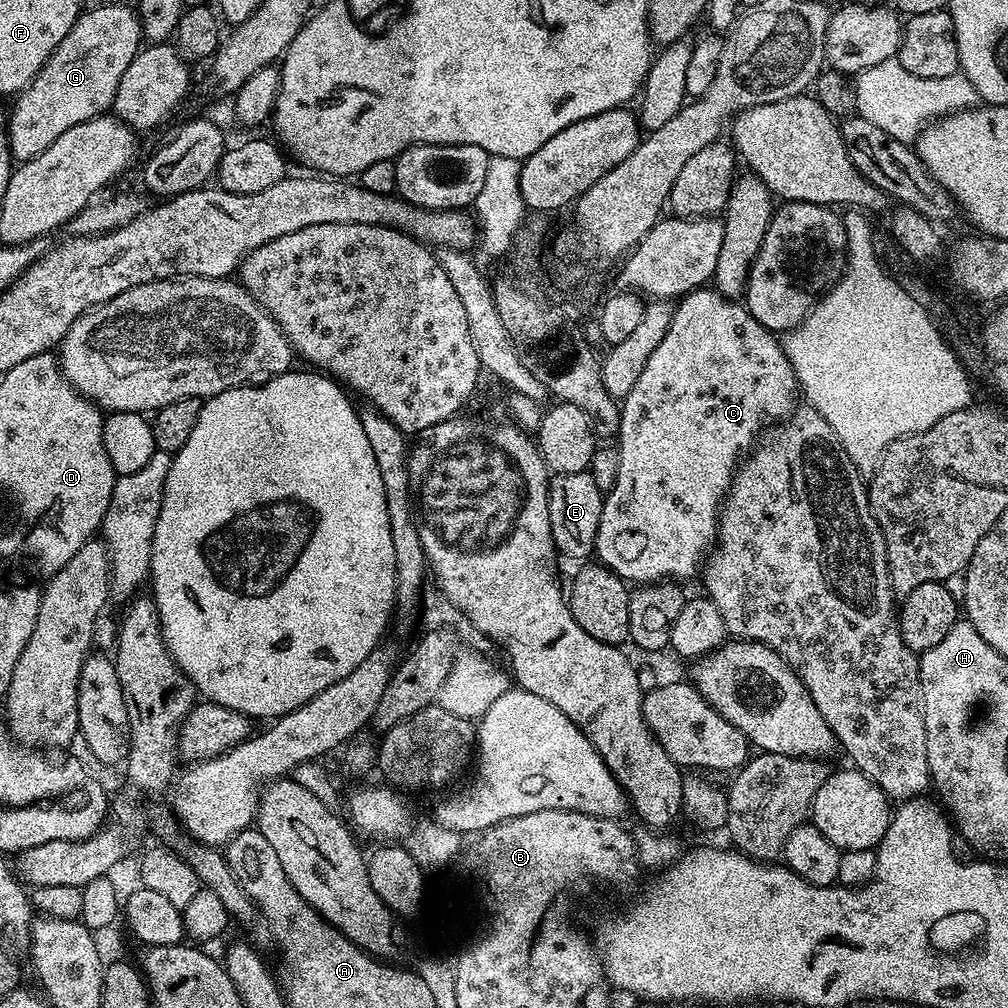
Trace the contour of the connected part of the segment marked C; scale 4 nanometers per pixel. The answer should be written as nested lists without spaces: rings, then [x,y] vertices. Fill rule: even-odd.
[[[712,286],[695,288],[688,295],[679,297],[678,303],[672,310],[670,330],[666,330],[666,336],[662,338],[662,342],[658,342],[654,354],[650,354],[642,374],[638,374],[638,382],[634,382],[634,390],[630,390],[630,394],[626,394],[620,404],[618,478],[614,478],[614,486],[604,497],[602,518],[598,522],[596,535],[595,559],[632,586],[668,581],[685,582],[684,580],[690,579],[695,572],[697,575],[702,561],[709,555],[710,549],[718,539],[720,513],[724,497],[732,487],[732,477],[736,475],[742,460],[740,451],[743,448],[751,449],[757,443],[761,435],[760,427],[767,420],[779,421],[781,418],[791,417],[798,407],[796,396],[798,400],[796,374],[792,369],[790,358],[786,358],[783,343],[778,339],[777,333],[771,332],[769,328],[762,326],[762,322],[758,322],[758,318],[751,316],[743,303],[722,295]]]

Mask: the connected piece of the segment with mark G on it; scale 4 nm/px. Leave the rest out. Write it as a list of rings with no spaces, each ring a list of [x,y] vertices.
[[[100,4],[97,8],[90,8],[81,11],[74,26],[70,26],[70,34],[66,34],[66,38],[58,42],[54,54],[50,54],[42,70],[38,70],[38,74],[29,82],[28,87],[15,97],[16,105],[10,108],[8,117],[8,148],[12,152],[13,161],[23,162],[34,158],[42,154],[42,150],[46,150],[50,142],[55,142],[61,134],[66,134],[70,126],[86,122],[95,116],[105,115],[118,94],[118,86],[122,82],[122,74],[126,74],[126,66],[130,66],[130,62],[134,62],[134,58],[140,52],[142,33],[135,7],[127,8],[124,4]]]

